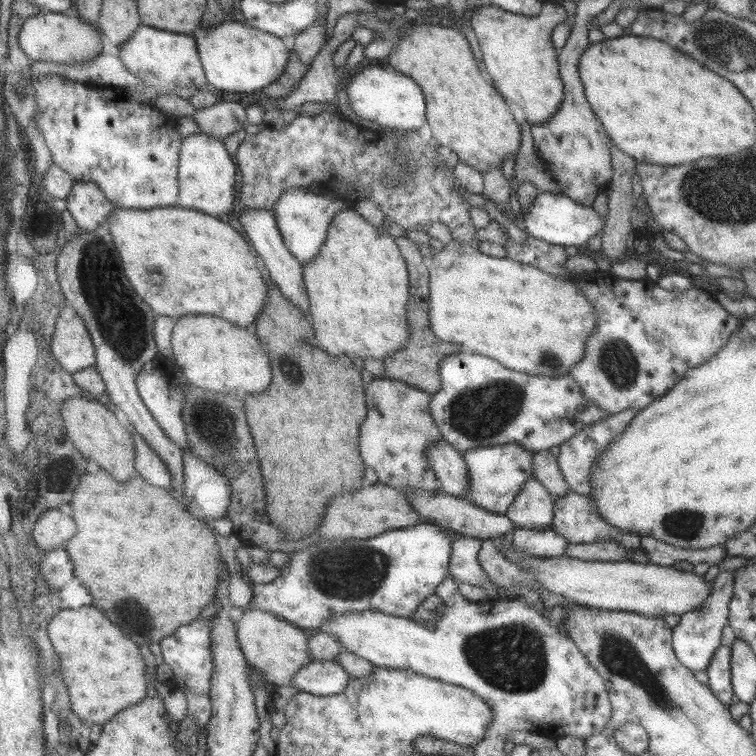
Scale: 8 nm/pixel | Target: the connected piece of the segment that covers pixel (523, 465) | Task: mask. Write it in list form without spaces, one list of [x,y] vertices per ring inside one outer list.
[[[514,442],[479,447],[465,451],[466,473],[468,474],[468,493],[466,498],[475,506],[494,512],[504,514],[511,501],[515,498],[519,487],[532,478],[533,451],[527,452],[522,446]]]

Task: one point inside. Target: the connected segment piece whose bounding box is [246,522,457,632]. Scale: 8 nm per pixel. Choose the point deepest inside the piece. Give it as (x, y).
(393, 572)

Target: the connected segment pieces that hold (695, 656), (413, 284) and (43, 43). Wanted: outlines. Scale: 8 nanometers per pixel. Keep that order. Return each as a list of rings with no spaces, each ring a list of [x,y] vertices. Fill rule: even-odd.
[[[734,571],[717,573],[712,581],[708,595],[699,608],[684,612],[678,623],[671,629],[671,646],[677,661],[689,671],[705,671],[711,655],[721,644],[721,628],[727,625],[727,604],[731,596],[731,581]]]
[[[407,236],[395,237],[397,245],[401,248],[403,258],[407,261],[410,272],[410,300],[408,302],[407,319],[409,319],[410,337],[406,342],[406,347],[400,348],[384,359],[384,378],[401,380],[411,385],[413,388],[429,392],[431,395],[441,389],[441,377],[438,373],[438,366],[441,360],[453,352],[462,352],[463,348],[459,344],[451,344],[439,340],[431,332],[430,322],[430,295],[429,295],[429,268],[426,259],[423,258],[416,242]]]
[[[76,9],[65,10],[64,13],[50,11],[47,14],[28,18],[21,29],[19,40],[21,48],[34,61],[77,64],[77,62],[93,61],[101,52],[101,38],[96,24],[87,24],[80,19]]]

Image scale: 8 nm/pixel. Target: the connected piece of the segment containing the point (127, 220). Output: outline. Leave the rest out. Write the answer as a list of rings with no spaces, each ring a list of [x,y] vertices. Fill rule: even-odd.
[[[117,207],[109,216],[110,231],[122,257],[126,275],[135,290],[158,315],[179,319],[187,315],[215,315],[246,328],[257,324],[268,299],[269,281],[257,268],[249,239],[241,236],[225,218],[182,207],[127,210]]]

